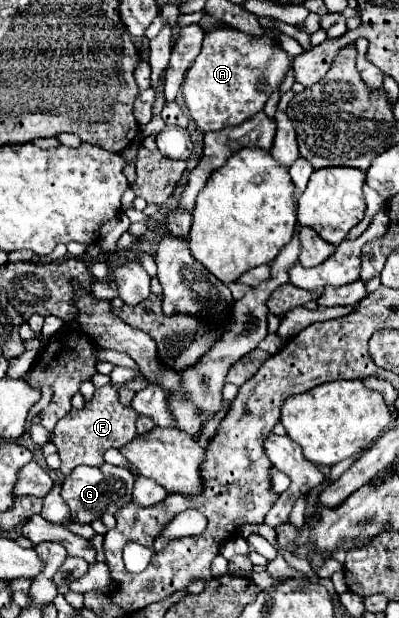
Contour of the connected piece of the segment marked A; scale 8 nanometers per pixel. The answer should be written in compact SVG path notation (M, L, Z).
M214 29L204 35L202 51L182 83L186 107L204 133L236 127L260 113L290 67L290 57L272 41L272 35L250 37L238 29Z

